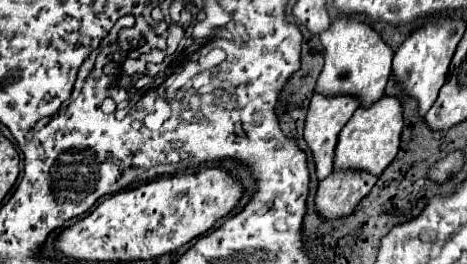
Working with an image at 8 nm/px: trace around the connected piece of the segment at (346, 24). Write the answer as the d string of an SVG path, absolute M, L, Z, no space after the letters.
M337 19L331 23L327 31L319 35L319 39L325 47L325 65L317 79L315 91L323 93L325 97L335 95L357 97L359 105L365 109L385 95L385 87L391 77L393 51L367 23L353 19Z

